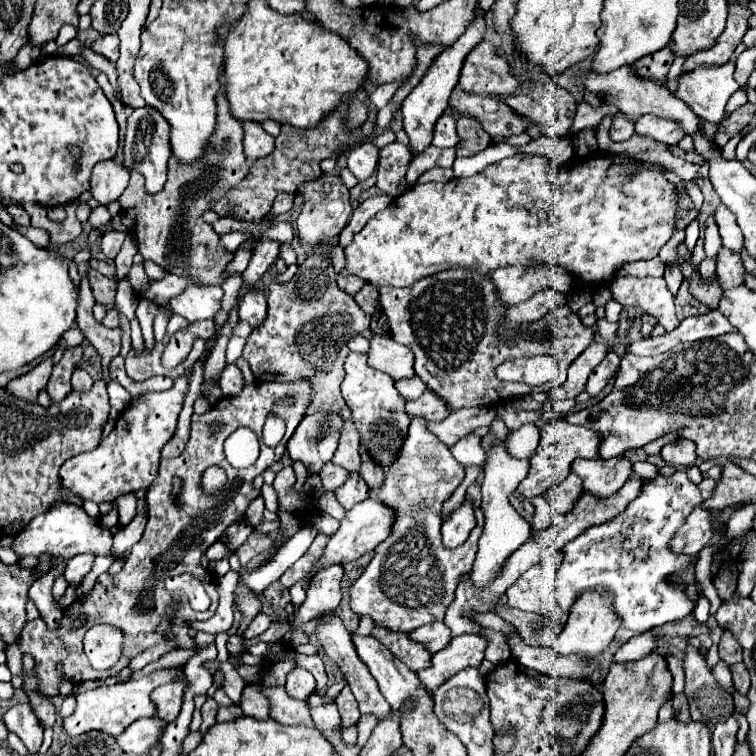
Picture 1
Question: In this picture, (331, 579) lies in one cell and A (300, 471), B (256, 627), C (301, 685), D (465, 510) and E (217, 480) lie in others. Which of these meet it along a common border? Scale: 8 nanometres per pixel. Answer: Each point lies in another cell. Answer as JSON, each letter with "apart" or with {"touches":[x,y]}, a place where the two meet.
{"A":"apart","B":"apart","C":"apart","D":"apart","E":"apart"}

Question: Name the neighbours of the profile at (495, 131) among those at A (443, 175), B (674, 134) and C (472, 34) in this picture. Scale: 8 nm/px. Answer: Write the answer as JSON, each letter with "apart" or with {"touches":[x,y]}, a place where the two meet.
{"A":"apart","B":"apart","C":{"touches":[449,98]}}

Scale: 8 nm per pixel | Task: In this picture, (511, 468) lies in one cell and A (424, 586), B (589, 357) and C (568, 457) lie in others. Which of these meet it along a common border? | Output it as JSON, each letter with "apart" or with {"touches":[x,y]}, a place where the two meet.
{"A":{"touches":[476,549]},"B":"apart","C":{"touches":[524,477]}}

